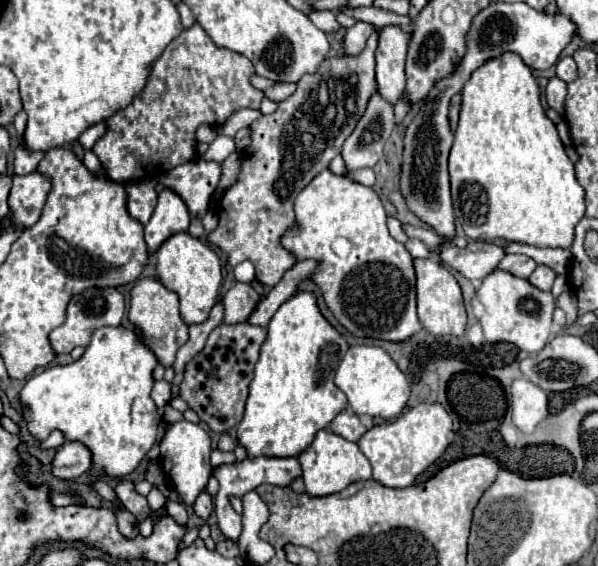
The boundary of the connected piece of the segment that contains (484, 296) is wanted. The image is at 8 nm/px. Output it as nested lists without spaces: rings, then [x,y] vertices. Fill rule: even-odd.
[[[498,270],[482,280],[478,300],[484,306],[480,324],[488,342],[510,342],[518,350],[528,354],[536,354],[548,344],[552,330],[552,312],[556,308],[550,292],[536,290],[534,286],[528,286],[528,280],[512,278],[512,274],[504,274],[502,270]]]

